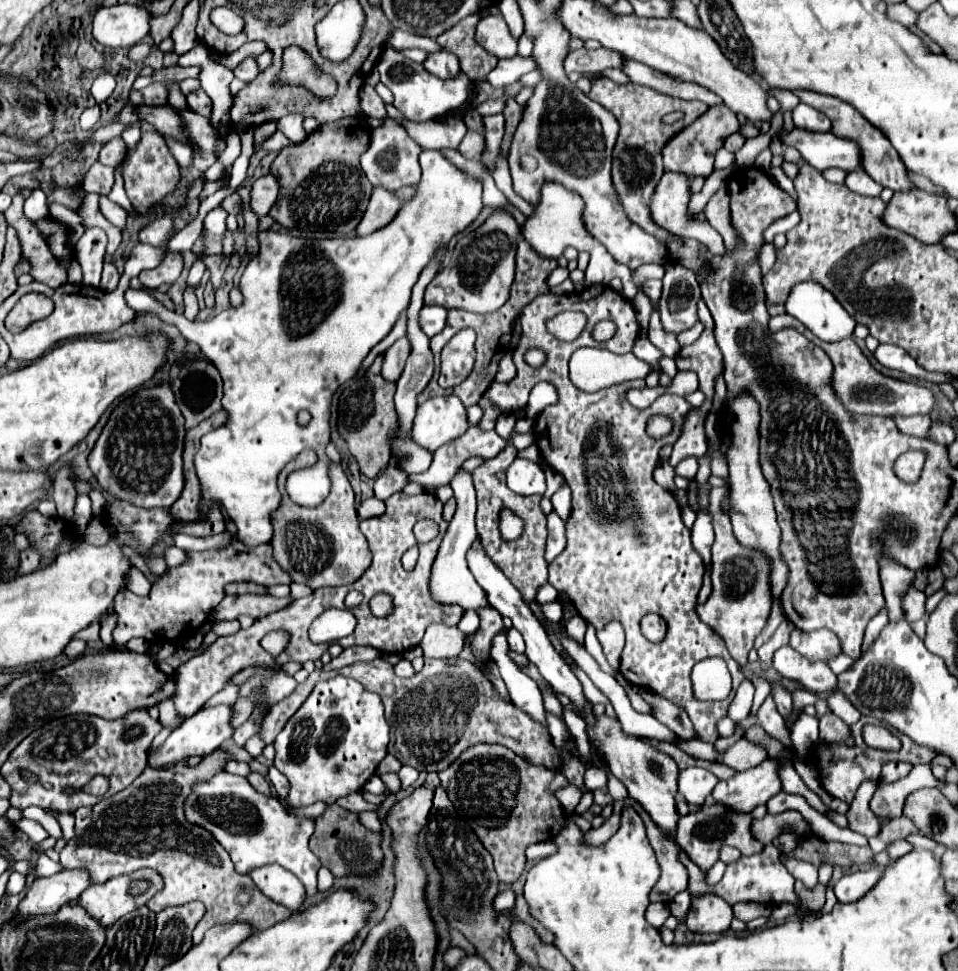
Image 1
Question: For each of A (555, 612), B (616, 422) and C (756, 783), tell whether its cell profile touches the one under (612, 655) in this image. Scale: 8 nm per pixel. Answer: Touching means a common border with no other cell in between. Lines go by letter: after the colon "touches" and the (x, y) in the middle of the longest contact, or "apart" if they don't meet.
A: apart
B: touches (624, 636)
C: apart

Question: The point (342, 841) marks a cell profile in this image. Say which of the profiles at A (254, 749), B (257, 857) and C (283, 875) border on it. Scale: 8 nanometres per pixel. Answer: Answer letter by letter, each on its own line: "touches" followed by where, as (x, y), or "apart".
A: apart
B: touches (308, 844)
C: apart

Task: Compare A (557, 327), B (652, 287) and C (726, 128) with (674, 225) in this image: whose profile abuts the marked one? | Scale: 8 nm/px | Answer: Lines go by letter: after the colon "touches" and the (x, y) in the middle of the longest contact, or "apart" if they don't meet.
A: apart
B: apart
C: touches (679, 172)

